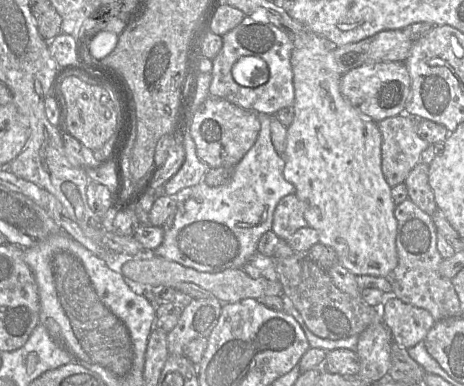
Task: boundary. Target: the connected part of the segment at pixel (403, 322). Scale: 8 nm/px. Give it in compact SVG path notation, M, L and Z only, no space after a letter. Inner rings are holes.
M394 295L386 296L381 306L381 319L390 330L393 341L405 349L424 341L435 324L428 311L407 304Z

